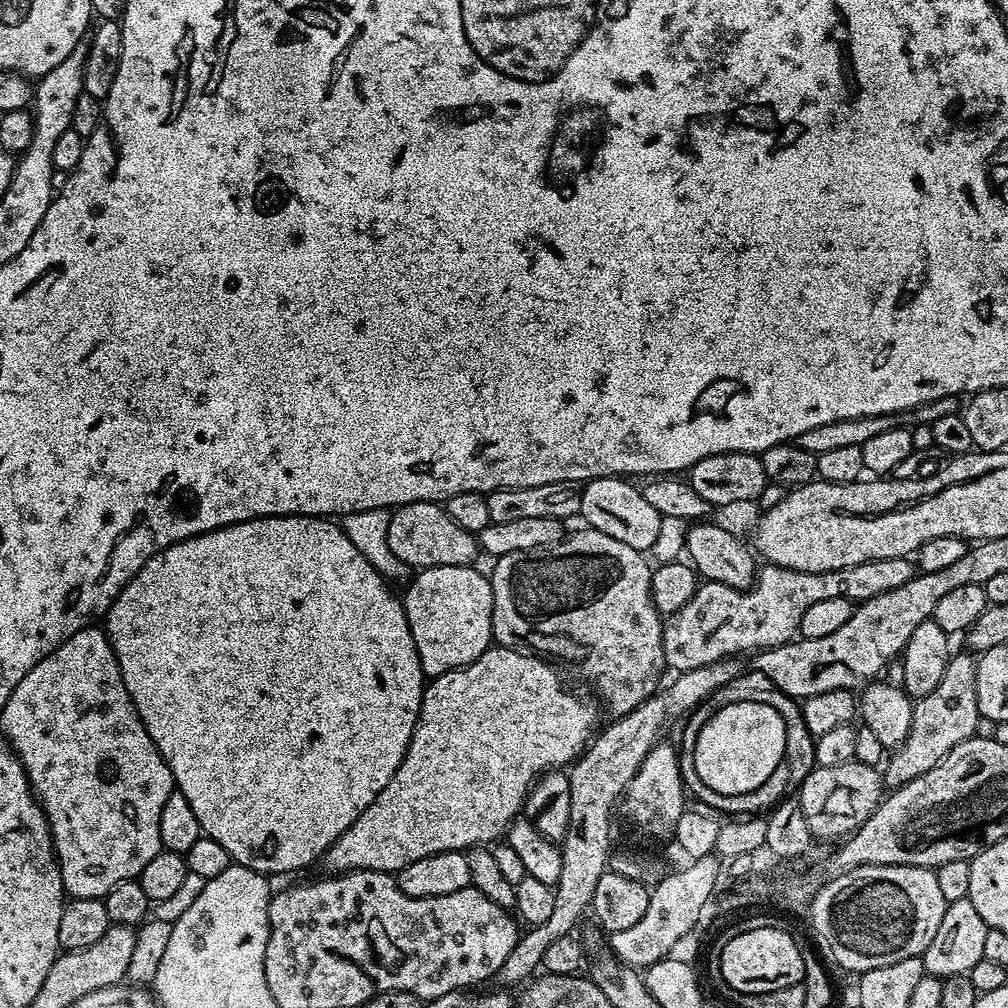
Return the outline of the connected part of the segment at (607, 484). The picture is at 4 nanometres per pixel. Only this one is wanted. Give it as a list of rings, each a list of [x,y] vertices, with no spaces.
[[[600,476],[587,481],[582,487],[579,515],[584,516],[583,523],[587,527],[610,534],[610,538],[618,538],[618,542],[626,542],[626,546],[634,546],[634,550],[648,554],[658,538],[662,518],[658,510],[646,502],[643,491],[632,484],[635,483],[631,479],[619,476]]]

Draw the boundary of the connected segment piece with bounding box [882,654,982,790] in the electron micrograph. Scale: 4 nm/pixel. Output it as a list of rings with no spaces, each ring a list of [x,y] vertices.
[[[949,655],[944,677],[938,686],[913,703],[910,730],[900,747],[887,757],[882,768],[885,789],[906,786],[914,778],[926,774],[926,770],[938,766],[938,762],[942,762],[954,746],[977,735],[976,727],[982,724],[982,717],[976,693],[976,660],[971,655],[963,655]]]

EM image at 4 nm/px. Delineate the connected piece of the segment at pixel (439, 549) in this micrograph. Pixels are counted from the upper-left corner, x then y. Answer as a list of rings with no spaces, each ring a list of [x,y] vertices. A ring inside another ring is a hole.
[[[419,500],[417,504],[401,504],[389,518],[390,549],[412,570],[434,566],[471,565],[478,553],[478,540],[473,533],[462,530],[448,517],[439,503]]]

